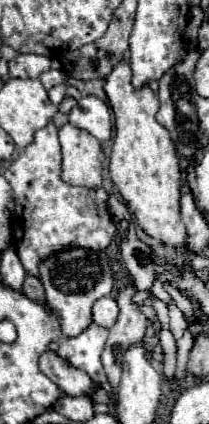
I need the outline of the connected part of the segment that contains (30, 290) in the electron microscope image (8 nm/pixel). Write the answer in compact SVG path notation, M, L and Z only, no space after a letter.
M28 275L24 285L22 285L22 293L26 293L30 299L38 301L38 303L44 303L44 289L42 289L42 283L38 277L34 275Z

